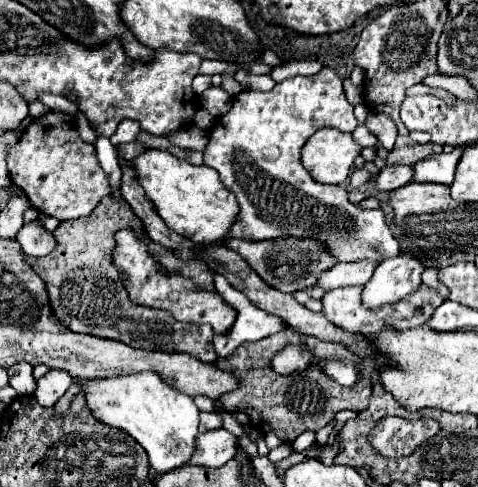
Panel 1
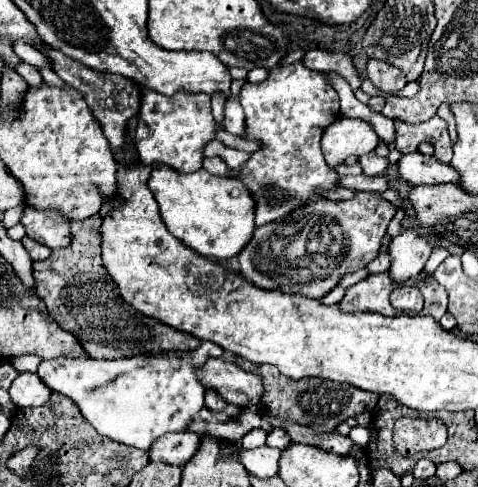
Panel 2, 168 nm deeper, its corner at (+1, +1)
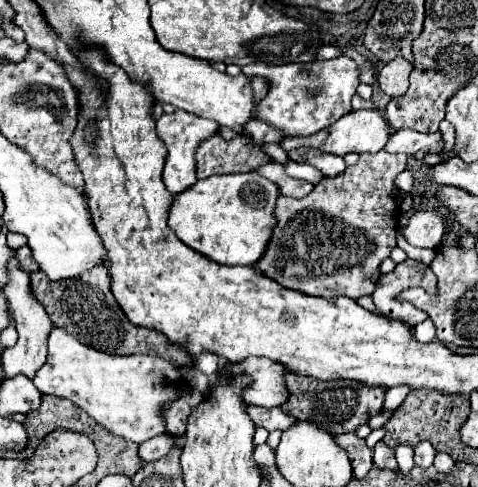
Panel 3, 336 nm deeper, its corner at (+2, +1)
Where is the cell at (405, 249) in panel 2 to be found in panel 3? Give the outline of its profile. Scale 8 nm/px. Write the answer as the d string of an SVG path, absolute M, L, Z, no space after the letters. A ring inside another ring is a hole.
M418 211L410 217L404 237L414 247L436 249L444 235L444 219L436 211Z

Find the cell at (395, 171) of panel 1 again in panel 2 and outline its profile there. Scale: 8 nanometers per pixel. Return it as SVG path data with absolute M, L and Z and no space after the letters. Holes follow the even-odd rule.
M415 151L399 159L399 179L409 185L435 185L457 183L459 175L451 165L439 163L431 155Z

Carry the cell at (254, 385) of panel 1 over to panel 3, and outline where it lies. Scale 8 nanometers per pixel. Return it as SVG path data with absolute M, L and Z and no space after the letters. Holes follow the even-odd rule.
M294 373L286 375L286 387L290 391L290 399L282 405L284 413L292 413L294 419L312 421L332 435L352 433L360 425L368 423L374 415L382 413L384 409L384 395L386 389L382 387L366 387L364 383L352 379L336 379L336 381L320 381L310 377L300 377Z

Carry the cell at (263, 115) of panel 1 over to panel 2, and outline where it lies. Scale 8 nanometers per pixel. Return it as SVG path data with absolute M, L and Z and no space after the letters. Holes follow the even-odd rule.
M295 61L287 67L271 69L267 81L253 85L245 81L239 101L245 103L245 127L243 139L257 141L261 147L239 165L237 177L249 189L255 199L255 225L267 225L291 211L313 203L315 199L327 199L321 191L339 189L339 175L327 167L319 139L323 129L331 125L339 113L339 97L331 83L313 69Z

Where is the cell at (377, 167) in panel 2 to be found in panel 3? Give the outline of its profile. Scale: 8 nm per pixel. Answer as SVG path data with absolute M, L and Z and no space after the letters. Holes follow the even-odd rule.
M380 151L380 153L366 153L366 155L360 155L358 157L358 163L356 165L348 165L346 171L342 171L342 175L336 175L336 177L324 177L314 189L310 195L302 197L302 199L292 199L292 197L284 197L280 195L278 197L278 205L276 205L276 217L278 217L278 225L274 227L274 233L272 233L272 239L268 243L268 251L264 253L264 257L254 265L260 273L264 273L266 277L274 279L276 283L280 283L282 287L288 287L288 289L294 289L294 291L300 291L300 293L306 293L306 295L312 295L312 297L326 297L326 299L332 299L332 297L350 297L350 299L360 299L364 295L372 295L378 279L380 279L380 263L390 255L390 251L396 247L396 225L398 225L398 203L396 203L396 185L394 185L394 179L398 173L402 173L406 169L406 163L408 163L408 157L406 155L392 155L392 153L386 153L386 151Z

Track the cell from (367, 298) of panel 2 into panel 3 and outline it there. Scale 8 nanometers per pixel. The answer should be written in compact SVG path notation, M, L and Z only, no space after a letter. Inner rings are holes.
M414 259L402 261L400 265L396 265L392 273L380 277L372 293L372 299L376 307L382 311L382 315L390 319L400 319L414 327L424 319L428 319L428 315L426 311L416 309L412 303L398 299L398 295L410 287L422 287L432 295L436 293L436 275L430 269L430 265L424 265L422 261Z

